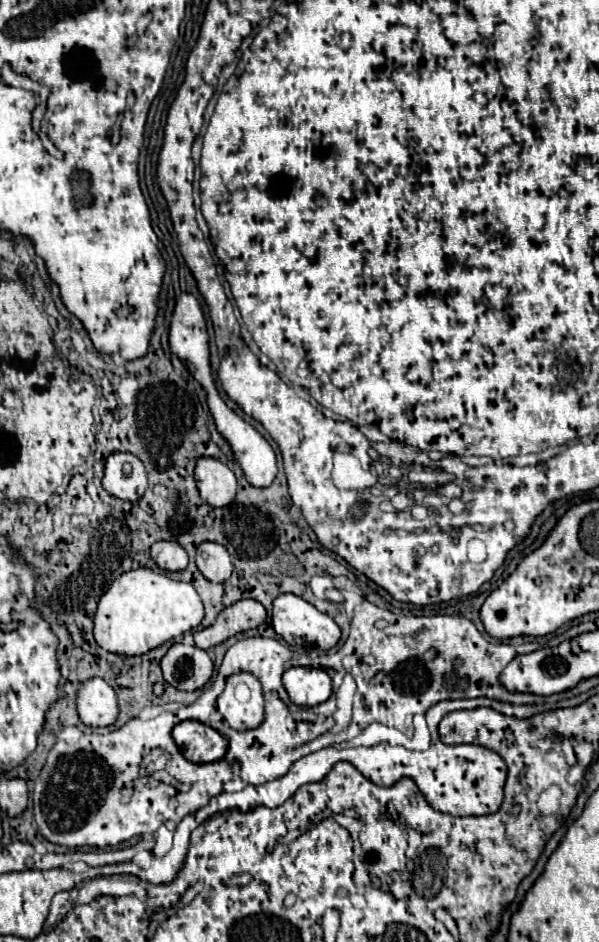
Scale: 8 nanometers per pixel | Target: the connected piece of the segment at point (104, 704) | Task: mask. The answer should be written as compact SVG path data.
M100 677L86 681L78 691L78 715L90 727L110 727L118 719L118 697Z

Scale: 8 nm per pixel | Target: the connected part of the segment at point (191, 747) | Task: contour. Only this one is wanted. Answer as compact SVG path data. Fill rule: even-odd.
M182 721L172 731L180 753L192 763L220 761L228 751L228 741L200 721Z

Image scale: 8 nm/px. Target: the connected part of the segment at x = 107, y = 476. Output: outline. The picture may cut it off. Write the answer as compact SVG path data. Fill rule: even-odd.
M112 453L106 459L102 487L116 499L138 501L148 487L142 461L132 453Z

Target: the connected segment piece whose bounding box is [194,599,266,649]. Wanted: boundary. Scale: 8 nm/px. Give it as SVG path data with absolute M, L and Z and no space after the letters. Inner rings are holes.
M240 599L234 605L226 607L214 621L214 625L196 631L194 641L200 649L216 647L218 643L224 643L236 633L256 629L266 621L266 609L256 599Z

